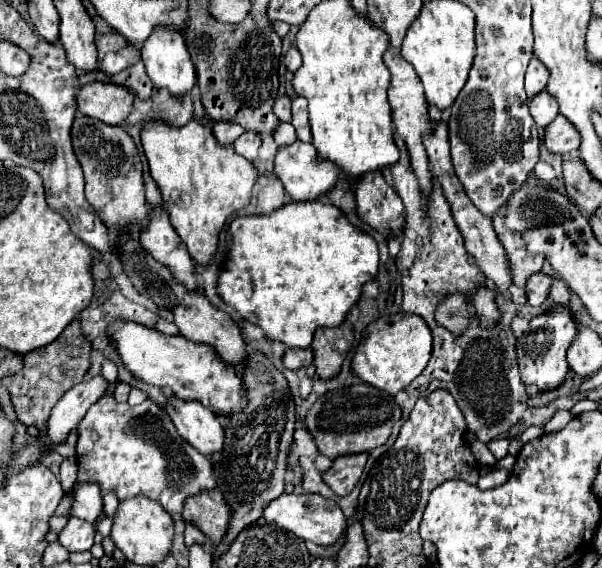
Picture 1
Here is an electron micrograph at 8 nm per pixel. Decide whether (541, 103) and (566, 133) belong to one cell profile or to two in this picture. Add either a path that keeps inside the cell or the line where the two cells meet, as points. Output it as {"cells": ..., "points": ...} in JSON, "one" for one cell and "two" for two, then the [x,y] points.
{"cells":"two","points":[[541,131],[545,129],[545,127],[548,126],[550,122],[553,122],[554,118],[556,118],[556,116],[559,116],[559,114]]}

